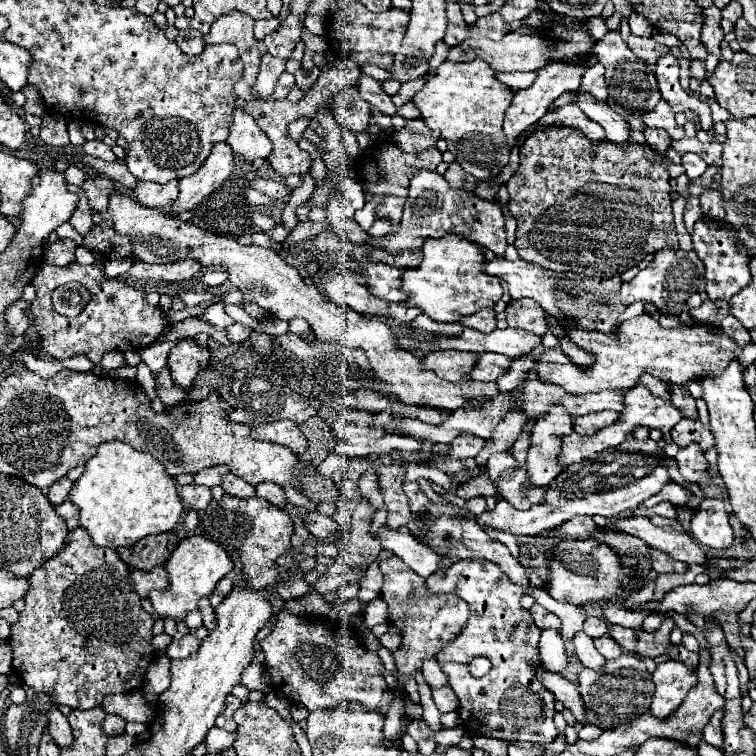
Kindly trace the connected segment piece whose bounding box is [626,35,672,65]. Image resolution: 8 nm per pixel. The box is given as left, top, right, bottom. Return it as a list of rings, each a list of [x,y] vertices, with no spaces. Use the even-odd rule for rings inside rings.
[[[630,35],[626,39],[626,43],[632,49],[632,53],[636,57],[640,57],[646,65],[656,65],[658,57],[662,57],[666,53],[672,53],[670,47],[666,47],[666,45],[662,45],[656,41],[644,41],[642,37],[636,37],[636,35]]]

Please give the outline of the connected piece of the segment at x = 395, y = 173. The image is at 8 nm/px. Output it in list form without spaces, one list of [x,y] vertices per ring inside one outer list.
[[[382,139],[380,143],[374,141],[366,151],[364,151],[364,159],[362,153],[356,157],[356,161],[352,163],[352,167],[358,171],[360,175],[360,183],[364,189],[366,199],[370,201],[370,197],[376,195],[384,195],[386,199],[374,209],[377,218],[388,218],[392,223],[390,233],[398,231],[400,225],[403,209],[405,206],[409,181],[411,177],[408,174],[408,167],[415,167],[416,169],[430,169],[434,171],[438,165],[442,163],[442,154],[436,146],[429,147],[428,149],[419,153],[408,153],[402,151],[392,139]]]

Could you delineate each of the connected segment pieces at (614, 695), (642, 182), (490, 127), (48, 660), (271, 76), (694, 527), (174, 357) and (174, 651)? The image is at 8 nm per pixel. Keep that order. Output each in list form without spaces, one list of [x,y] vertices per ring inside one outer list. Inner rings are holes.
[[[620,655],[618,659],[606,661],[606,665],[598,671],[582,669],[578,673],[578,693],[586,709],[586,723],[608,731],[632,723],[636,715],[642,715],[644,711],[650,709],[654,683],[652,683],[652,675],[648,673],[640,657]]]
[[[554,125],[554,127],[538,129],[532,135],[528,135],[526,141],[522,143],[522,147],[520,147],[520,167],[510,177],[510,181],[506,183],[506,189],[508,189],[508,195],[510,195],[508,211],[518,223],[514,247],[518,249],[520,259],[532,261],[532,263],[536,263],[540,267],[554,269],[554,271],[572,271],[572,273],[578,273],[578,275],[584,275],[584,277],[592,277],[592,279],[608,279],[608,277],[614,277],[614,275],[620,275],[620,273],[628,271],[630,267],[636,267],[648,253],[658,253],[662,249],[678,247],[674,215],[672,215],[672,201],[670,201],[668,165],[666,163],[658,163],[658,161],[650,161],[646,157],[646,151],[644,151],[642,143],[638,143],[638,153],[632,153],[628,149],[620,149],[618,145],[614,145],[610,141],[592,143],[590,139],[586,139],[580,131],[576,131],[572,127]]]
[[[474,59],[470,63],[444,61],[434,77],[428,77],[422,91],[414,95],[414,103],[422,113],[422,121],[430,129],[438,129],[448,145],[448,151],[462,165],[466,173],[472,173],[480,181],[498,177],[498,173],[508,165],[508,153],[496,153],[504,147],[502,121],[510,107],[512,91],[494,77],[494,69],[482,61]]]
[[[76,527],[74,531],[70,531],[66,535],[62,549],[52,559],[48,559],[40,569],[36,569],[32,573],[30,583],[32,583],[32,587],[30,587],[28,595],[24,597],[26,609],[20,613],[20,621],[16,625],[12,625],[12,633],[10,633],[10,645],[12,645],[12,651],[14,651],[14,673],[28,687],[32,687],[36,693],[50,693],[54,697],[54,703],[56,705],[68,705],[72,709],[82,709],[82,711],[94,709],[96,705],[102,703],[102,697],[106,697],[110,693],[128,693],[128,691],[134,691],[134,689],[140,689],[142,687],[144,677],[146,677],[146,671],[148,671],[148,665],[154,661],[154,655],[156,655],[154,653],[154,647],[150,643],[152,637],[154,637],[154,633],[152,633],[154,619],[142,609],[140,597],[138,597],[136,589],[132,587],[130,567],[124,565],[124,561],[118,557],[116,551],[94,545],[94,541],[90,539],[88,531],[84,531],[82,527]]]
[[[264,55],[262,57],[262,65],[260,65],[260,73],[258,73],[258,81],[254,85],[254,91],[262,97],[272,95],[278,77],[284,73],[286,61],[280,57],[272,57],[272,55]]]
[[[704,499],[690,521],[692,537],[712,549],[728,549],[734,543],[728,513],[716,499]]]
[[[194,339],[180,341],[168,355],[168,369],[172,381],[182,389],[190,389],[196,375],[206,369],[208,359],[210,353],[204,347],[200,347]]]
[[[188,633],[186,637],[182,637],[182,639],[174,639],[170,645],[168,645],[168,649],[166,649],[166,655],[170,657],[170,659],[186,659],[186,657],[190,657],[192,653],[196,653],[196,649],[200,647],[200,639],[194,635],[194,633]]]

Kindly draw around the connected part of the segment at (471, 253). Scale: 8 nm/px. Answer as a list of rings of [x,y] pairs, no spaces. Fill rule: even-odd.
[[[426,239],[422,251],[424,251],[424,257],[422,257],[420,267],[416,267],[412,271],[404,271],[402,287],[404,287],[404,291],[408,291],[408,301],[404,301],[402,305],[422,309],[422,313],[430,315],[438,323],[452,323],[452,321],[460,321],[462,317],[472,315],[484,307],[494,307],[500,301],[500,297],[502,297],[500,279],[490,277],[484,271],[484,247],[480,247],[468,239]]]

